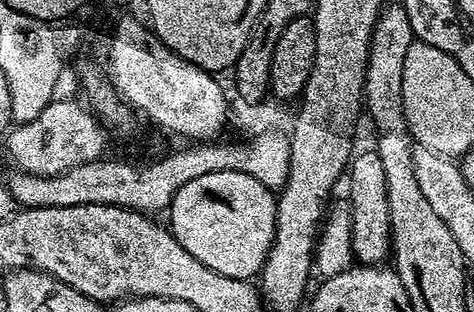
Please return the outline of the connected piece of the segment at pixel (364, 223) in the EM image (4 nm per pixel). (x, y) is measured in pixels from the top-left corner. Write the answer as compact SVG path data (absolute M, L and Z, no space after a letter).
M375 150L363 153L362 156L353 157L347 171L346 183L348 182L348 195L346 201L352 211L352 256L360 264L380 264L389 257L392 245L392 229L390 228L390 212L388 211L388 197L386 196L386 172L382 168L382 156L378 156Z

